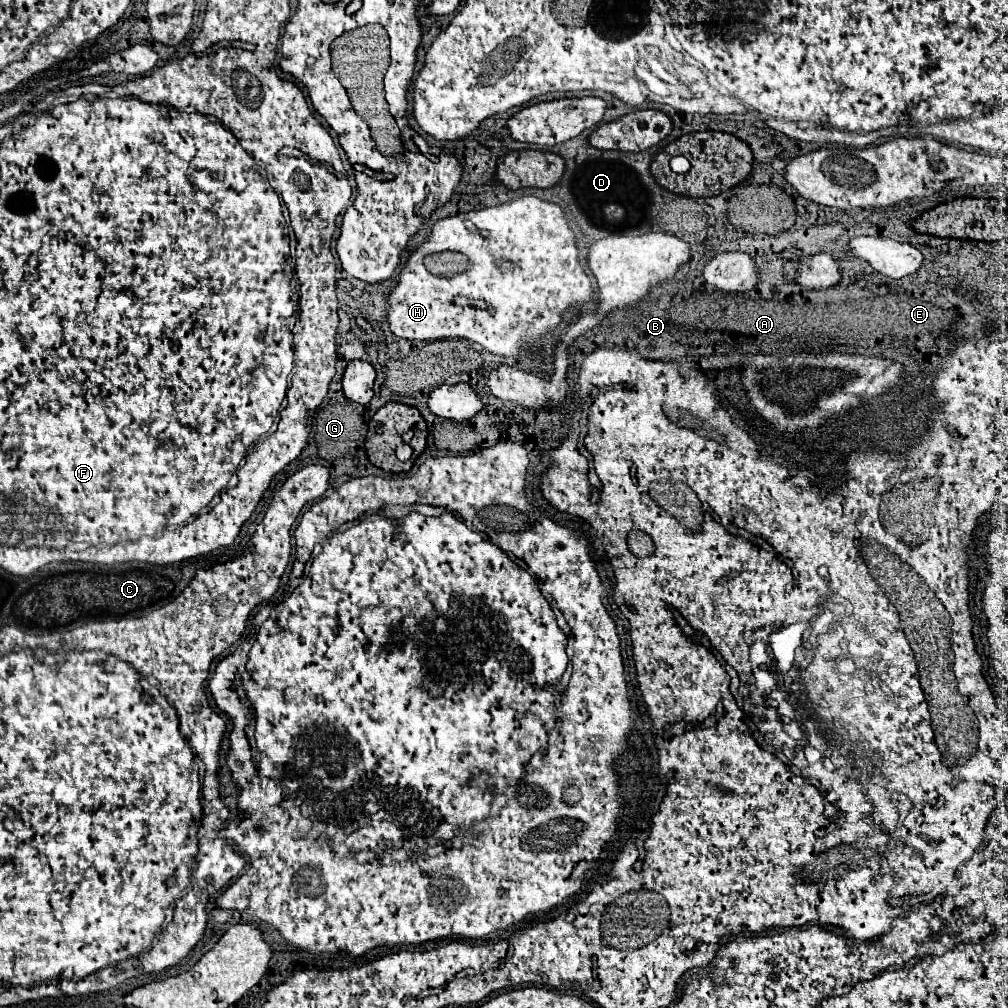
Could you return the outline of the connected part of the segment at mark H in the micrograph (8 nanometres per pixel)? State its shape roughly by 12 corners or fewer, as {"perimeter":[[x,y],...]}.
{"perimeter":[[552,202],[438,220],[398,338],[520,360],[592,286]]}

